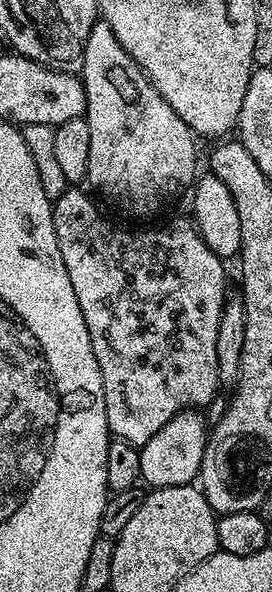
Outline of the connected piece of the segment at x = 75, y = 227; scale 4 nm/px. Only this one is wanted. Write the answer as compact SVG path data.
M66 188L59 198L53 199L54 227L56 240L60 248L60 256L64 256L64 268L68 268L68 280L72 280L72 288L76 292L76 300L80 300L80 312L84 312L84 324L88 324L88 336L92 340L92 352L96 352L96 364L100 364L100 376L104 384L104 408L108 416L108 428L114 438L124 440L128 444L141 447L172 416L181 410L203 408L214 398L214 393L220 390L218 373L216 372L216 332L220 329L220 316L224 312L224 304L228 297L226 290L226 270L223 259L208 248L206 239L197 229L190 226L158 226L155 230L125 230L114 222L109 222L98 211L98 206L85 194L82 188Z

